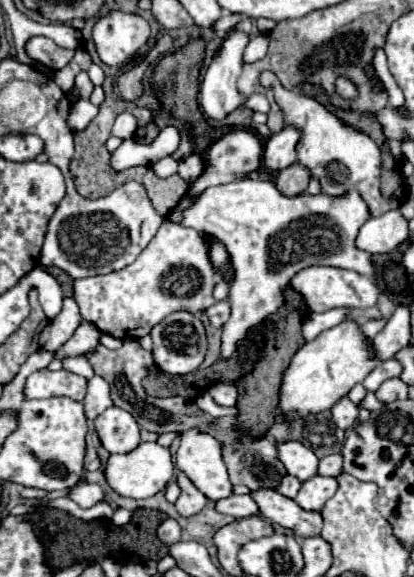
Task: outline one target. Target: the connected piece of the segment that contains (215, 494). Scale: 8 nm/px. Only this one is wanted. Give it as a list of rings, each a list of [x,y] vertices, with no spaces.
[[[201,429],[183,433],[175,463],[205,497],[219,501],[233,495],[233,485],[221,461],[221,445],[209,433],[201,433]]]

